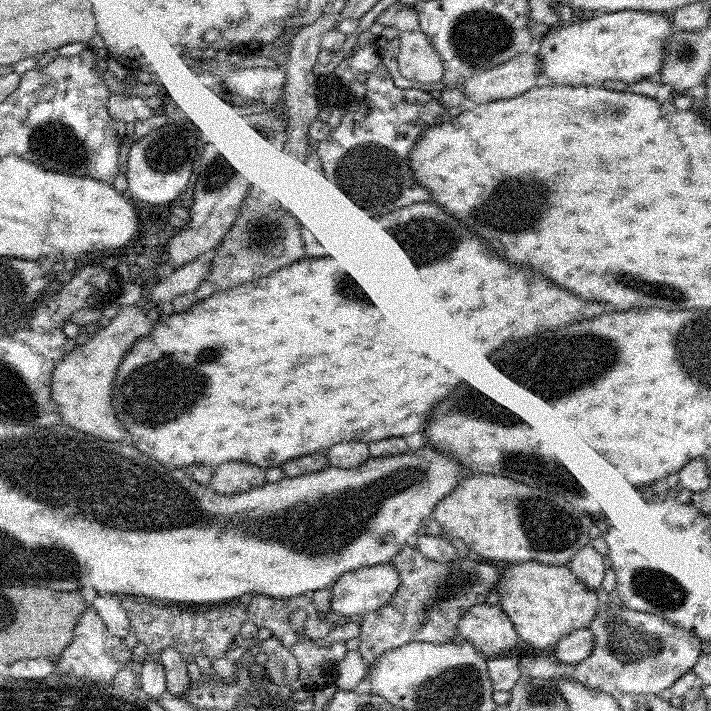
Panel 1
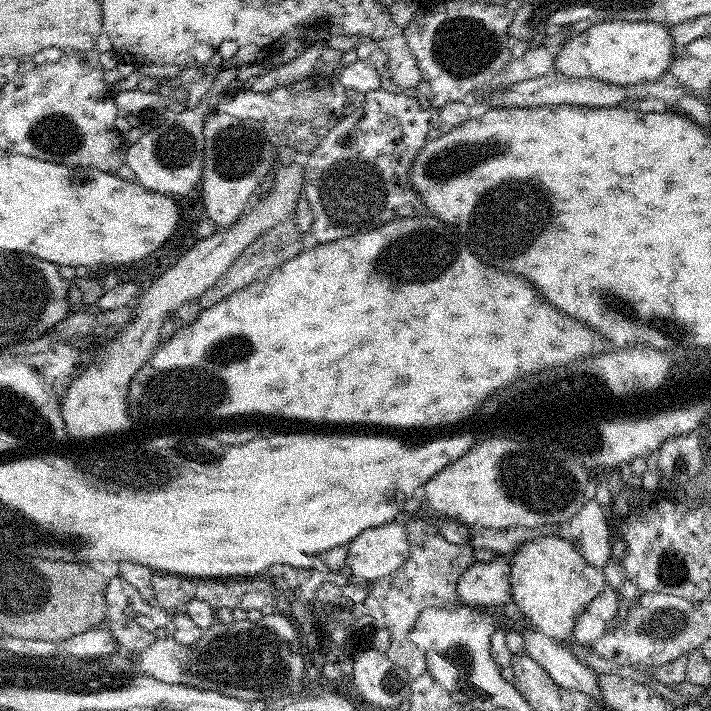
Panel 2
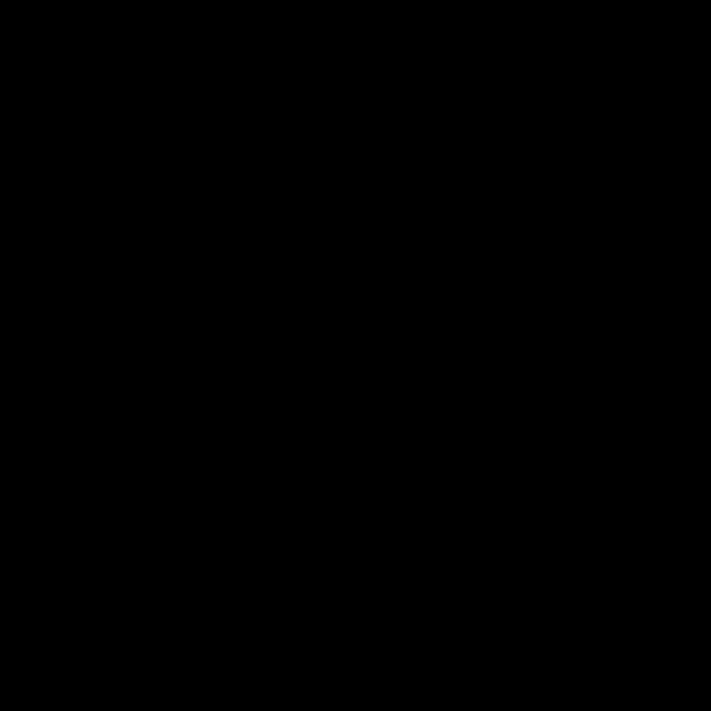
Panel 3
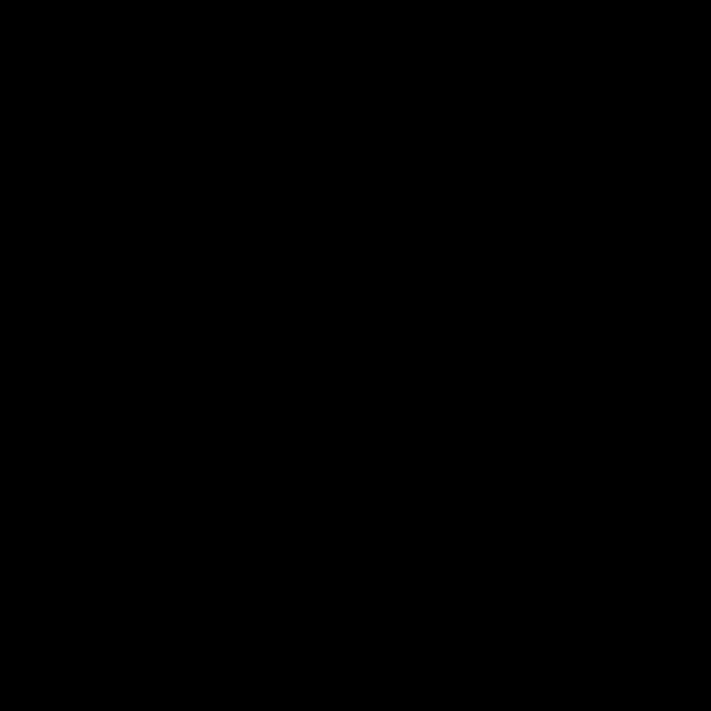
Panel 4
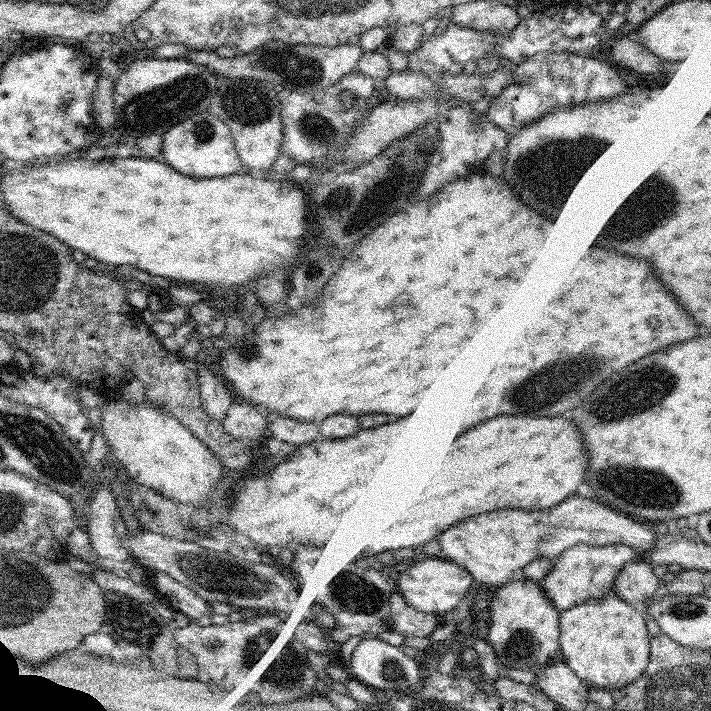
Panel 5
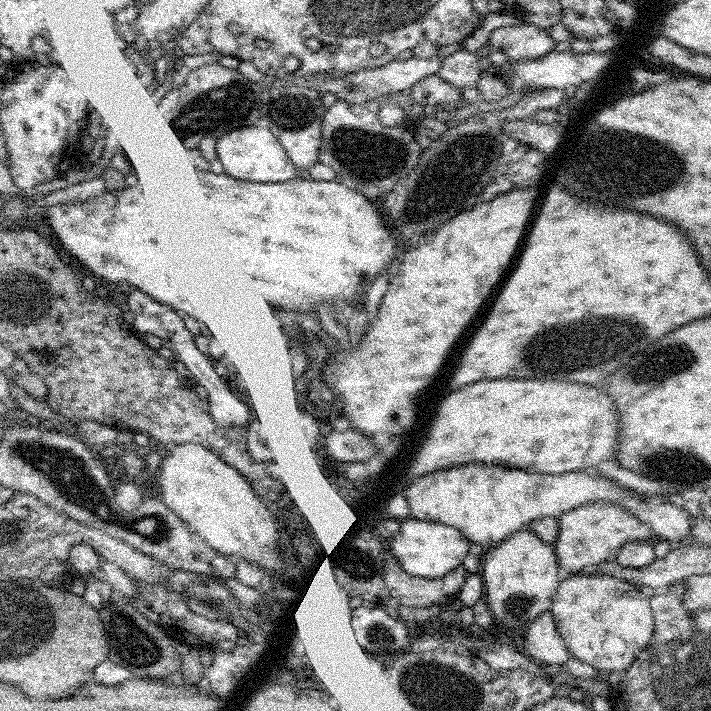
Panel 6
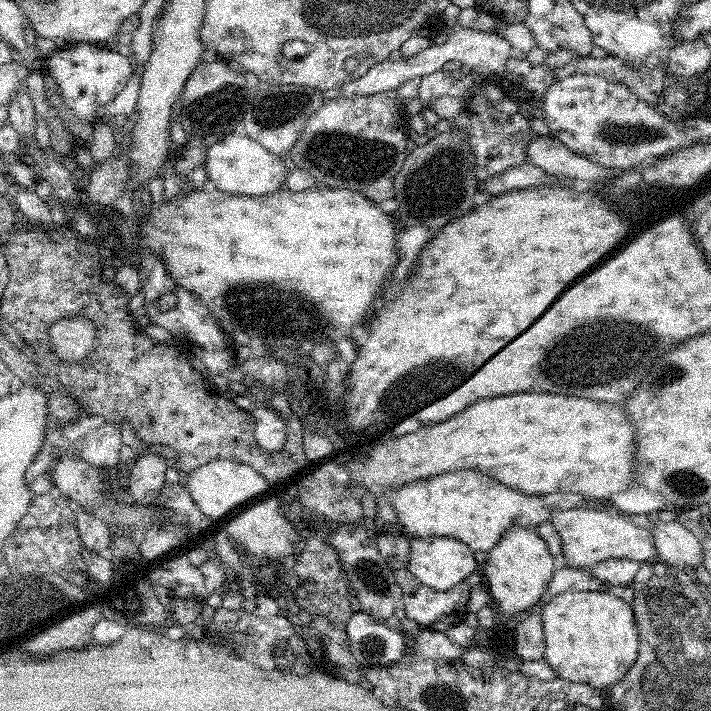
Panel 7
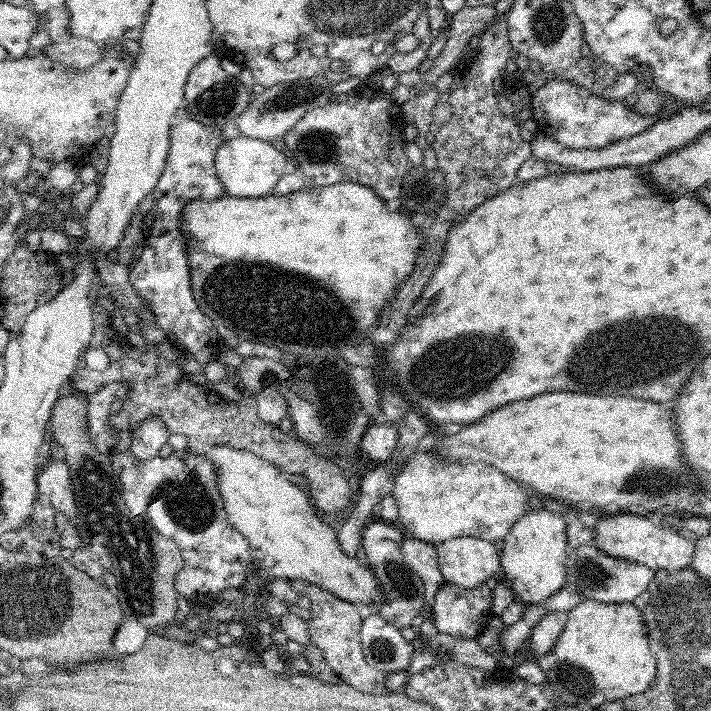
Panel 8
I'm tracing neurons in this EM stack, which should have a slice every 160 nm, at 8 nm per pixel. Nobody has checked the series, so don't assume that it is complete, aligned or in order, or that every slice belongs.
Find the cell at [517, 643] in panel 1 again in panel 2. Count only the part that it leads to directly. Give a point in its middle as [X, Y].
[490, 584]

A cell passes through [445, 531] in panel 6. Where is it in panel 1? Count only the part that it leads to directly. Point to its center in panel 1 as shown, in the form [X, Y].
[362, 592]

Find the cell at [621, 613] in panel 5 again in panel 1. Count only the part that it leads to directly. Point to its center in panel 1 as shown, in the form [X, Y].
[545, 602]

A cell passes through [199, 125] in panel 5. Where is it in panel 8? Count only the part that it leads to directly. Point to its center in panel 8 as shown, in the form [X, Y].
[250, 169]

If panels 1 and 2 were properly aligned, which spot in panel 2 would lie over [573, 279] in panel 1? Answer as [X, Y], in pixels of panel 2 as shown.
[548, 307]

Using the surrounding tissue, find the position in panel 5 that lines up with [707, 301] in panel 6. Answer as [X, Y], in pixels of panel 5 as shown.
[705, 327]

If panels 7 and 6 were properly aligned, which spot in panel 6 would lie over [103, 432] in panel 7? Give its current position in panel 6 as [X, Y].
[92, 432]

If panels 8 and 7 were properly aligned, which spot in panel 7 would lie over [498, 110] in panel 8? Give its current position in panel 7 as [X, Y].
[513, 114]

